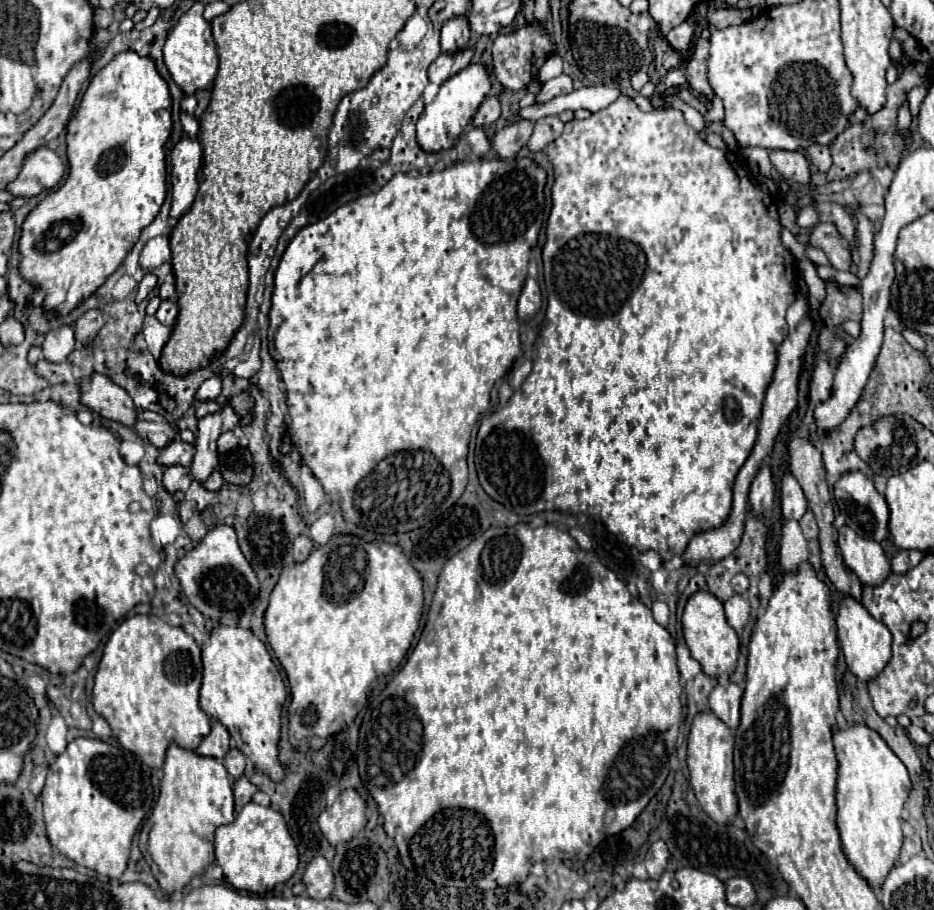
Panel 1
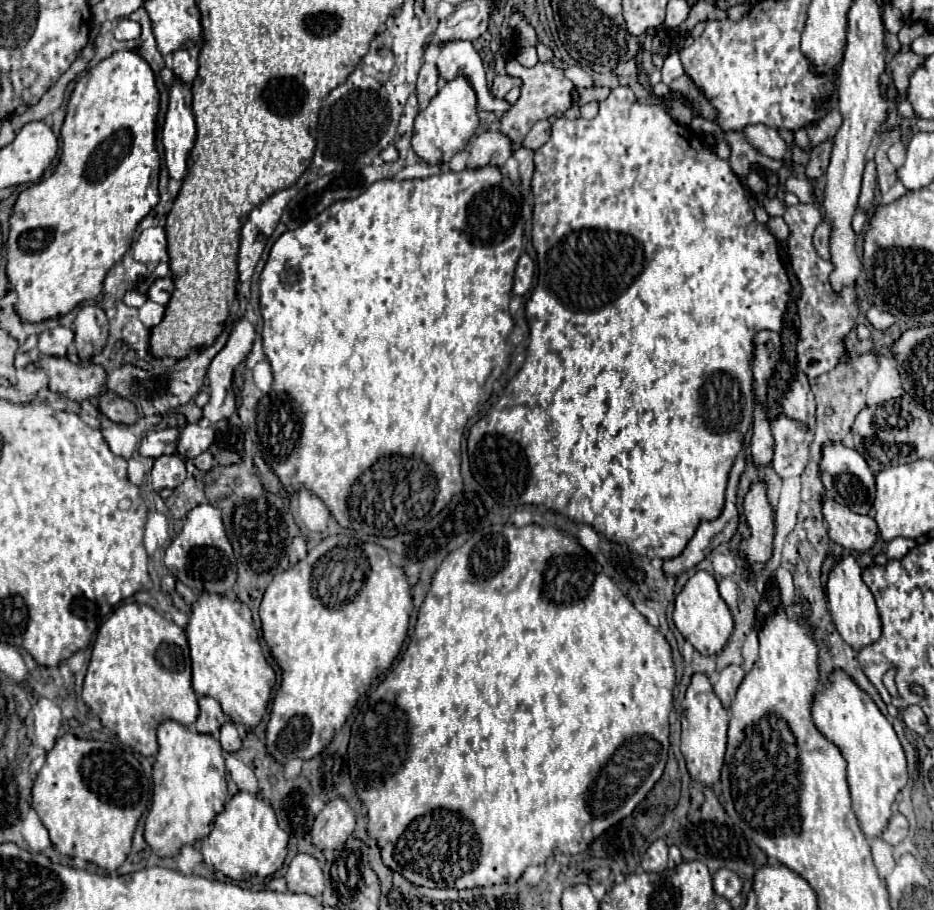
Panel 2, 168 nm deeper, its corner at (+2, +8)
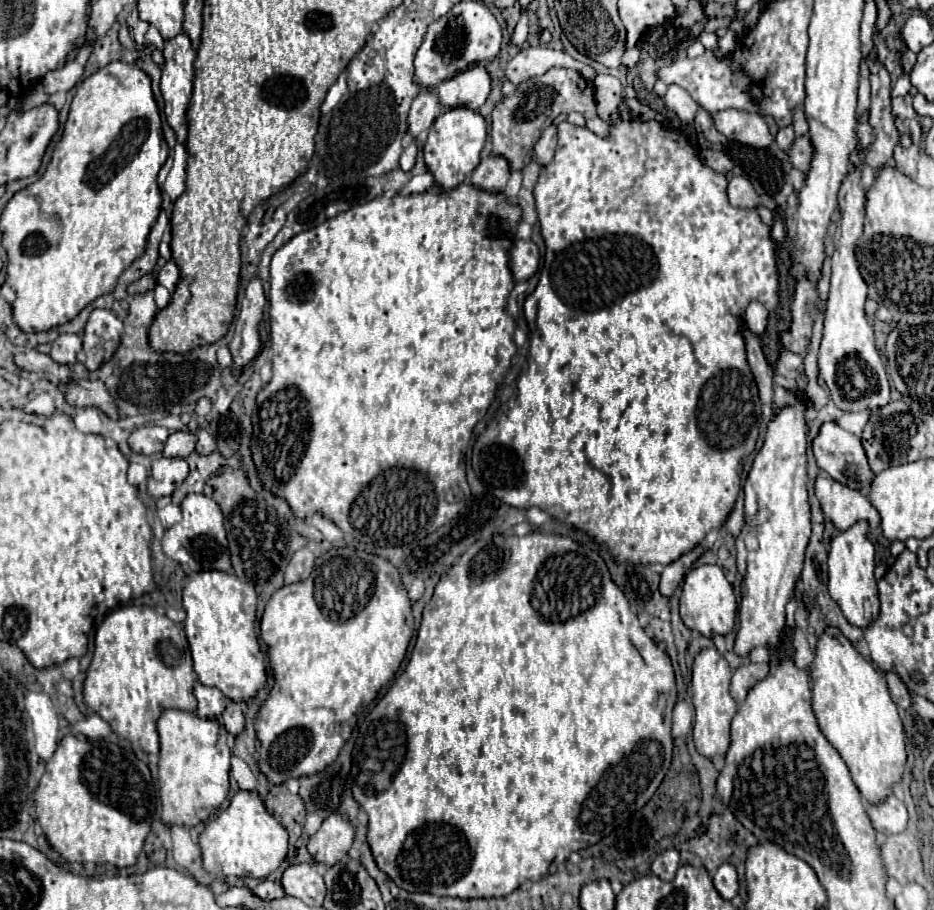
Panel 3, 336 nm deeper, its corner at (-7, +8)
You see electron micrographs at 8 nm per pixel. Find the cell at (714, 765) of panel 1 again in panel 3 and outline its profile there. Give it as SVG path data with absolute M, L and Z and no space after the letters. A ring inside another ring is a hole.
M712 647L704 649L696 655L692 667L692 703L696 709L696 723L694 723L694 743L696 751L706 759L716 755L724 755L730 747L730 723L736 713L736 701L730 697L730 667L726 659Z

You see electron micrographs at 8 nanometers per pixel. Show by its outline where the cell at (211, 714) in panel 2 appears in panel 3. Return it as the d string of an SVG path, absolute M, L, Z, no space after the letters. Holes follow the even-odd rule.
M196 681L196 685L194 685L194 695L198 699L196 715L200 719L220 719L224 709L226 709L226 705L230 703L230 699L224 697L218 689L206 687L200 681Z

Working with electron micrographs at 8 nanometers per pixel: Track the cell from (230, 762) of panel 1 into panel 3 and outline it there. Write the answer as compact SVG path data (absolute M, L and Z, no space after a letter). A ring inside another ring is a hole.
M230 703L222 713L222 721L224 721L224 727L228 729L230 735L234 735L234 737L240 735L244 731L244 725L246 725L242 707L238 703Z

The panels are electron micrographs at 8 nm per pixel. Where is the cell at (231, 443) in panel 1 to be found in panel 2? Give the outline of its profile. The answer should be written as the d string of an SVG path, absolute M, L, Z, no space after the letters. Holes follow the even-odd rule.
M187 423L183 429L179 429L179 439L177 439L177 455L193 459L201 455L203 451L209 449L213 443L215 429L213 427L201 427L201 425L191 425Z

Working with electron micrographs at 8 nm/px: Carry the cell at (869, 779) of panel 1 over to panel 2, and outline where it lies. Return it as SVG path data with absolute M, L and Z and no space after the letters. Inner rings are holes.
M835 669L823 691L817 691L811 703L811 719L819 733L827 737L847 761L847 783L855 815L867 837L879 837L891 817L891 805L897 791L907 785L907 763L903 747L893 725L879 711L869 693L865 693L843 669Z

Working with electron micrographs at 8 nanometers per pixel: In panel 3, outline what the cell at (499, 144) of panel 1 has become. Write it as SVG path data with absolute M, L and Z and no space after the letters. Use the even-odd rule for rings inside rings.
M484 155L472 173L472 183L486 191L504 191L510 177L510 165L500 155Z

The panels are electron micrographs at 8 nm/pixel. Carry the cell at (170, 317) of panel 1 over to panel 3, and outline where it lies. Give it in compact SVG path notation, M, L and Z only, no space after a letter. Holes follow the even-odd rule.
M168 261L168 263L164 265L164 269L160 271L160 275L158 275L158 283L160 283L162 287L166 287L170 293L174 293L178 279L180 279L178 267L174 265L174 261Z

